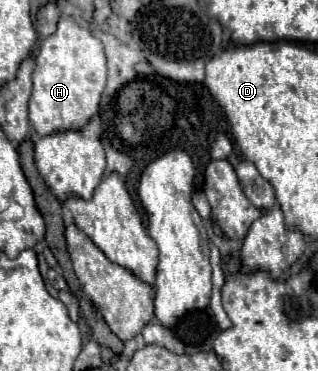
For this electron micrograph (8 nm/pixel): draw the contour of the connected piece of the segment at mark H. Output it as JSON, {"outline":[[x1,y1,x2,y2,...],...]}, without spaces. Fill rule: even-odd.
{"outline":[[62,17,54,35,46,37,40,53,36,57,36,67,32,71,32,97,30,97,30,123,38,135,50,135,54,131,82,127,98,111,98,103,106,85,106,55,104,45,88,29,80,27,72,17]]}

